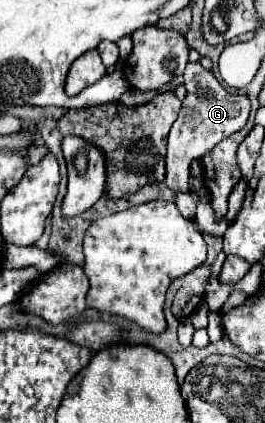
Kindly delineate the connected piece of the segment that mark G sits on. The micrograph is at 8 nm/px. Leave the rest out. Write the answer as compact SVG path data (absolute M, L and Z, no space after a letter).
M189 62L185 68L185 88L187 98L181 106L179 118L171 126L169 138L167 138L167 178L165 184L173 192L189 192L189 166L195 158L201 158L213 150L217 142L223 140L223 136L229 136L237 130L241 130L249 118L249 100L241 94L227 92L211 70L205 70L199 62Z

